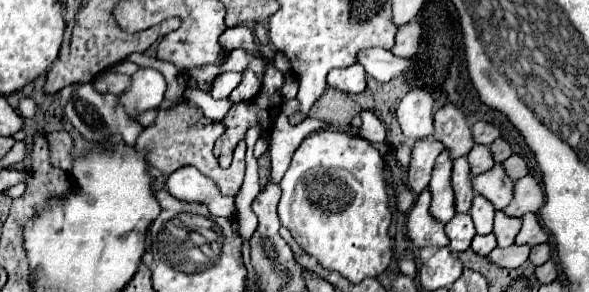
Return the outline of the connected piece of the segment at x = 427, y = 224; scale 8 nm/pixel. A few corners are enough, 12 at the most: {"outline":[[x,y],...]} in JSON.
{"outline":[[430,188],[408,214],[416,248],[450,244],[444,224],[430,214]]}

